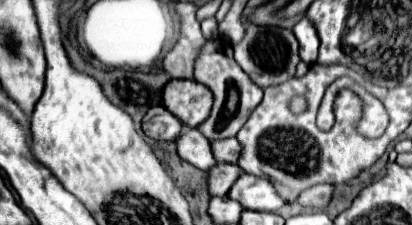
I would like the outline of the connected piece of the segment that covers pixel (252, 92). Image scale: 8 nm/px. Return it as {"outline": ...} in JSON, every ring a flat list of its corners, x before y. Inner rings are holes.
{"outline":[[222,38,206,40,206,44,200,48,200,54,196,56,196,64,194,64,194,78,214,92,214,108,208,120,198,126,198,130,210,142,236,136,238,130,248,120,248,116,252,114,252,110,262,102,262,88,258,88,250,80,250,76,236,64,232,56,232,46,228,46]]}

